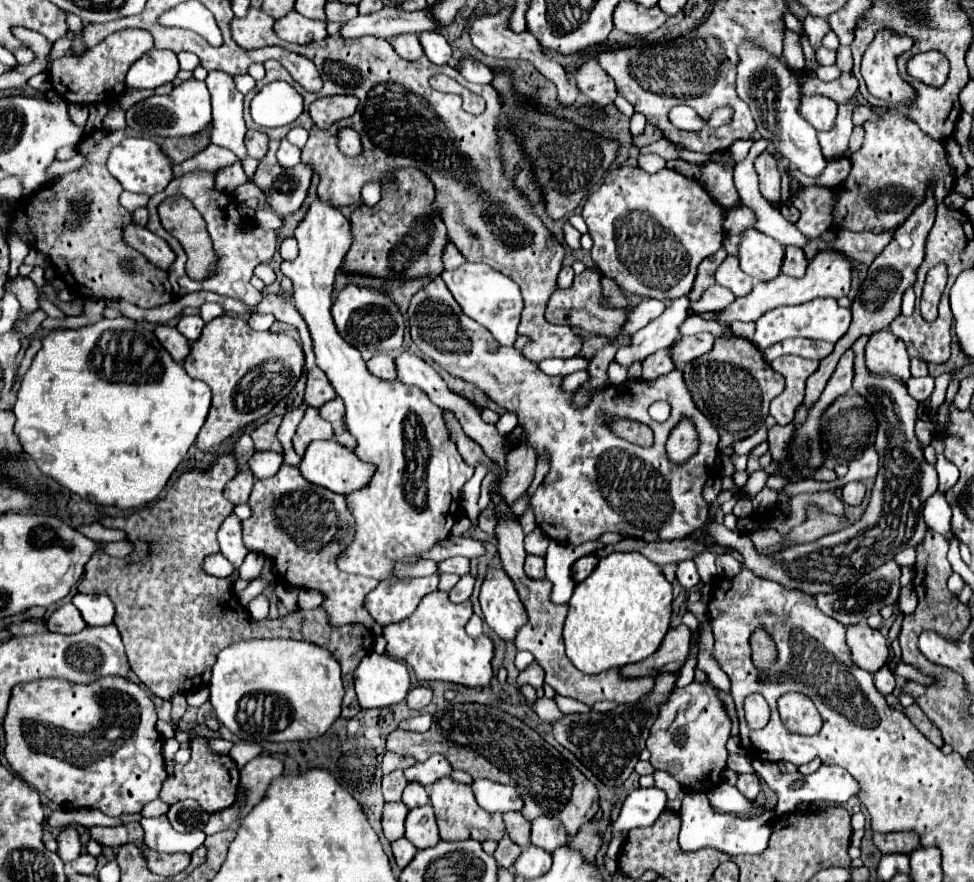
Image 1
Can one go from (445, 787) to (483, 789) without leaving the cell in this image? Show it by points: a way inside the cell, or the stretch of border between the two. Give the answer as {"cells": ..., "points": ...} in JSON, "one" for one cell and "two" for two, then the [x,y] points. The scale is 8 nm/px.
{"cells":"two","points":[[471,786],[480,808],[483,808],[486,812],[502,813],[503,815]]}

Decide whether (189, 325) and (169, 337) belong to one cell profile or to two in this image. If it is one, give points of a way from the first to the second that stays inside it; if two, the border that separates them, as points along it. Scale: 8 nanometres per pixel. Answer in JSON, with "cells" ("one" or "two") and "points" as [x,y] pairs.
{"cells":"two","points":[[176,328],[191,343]]}

